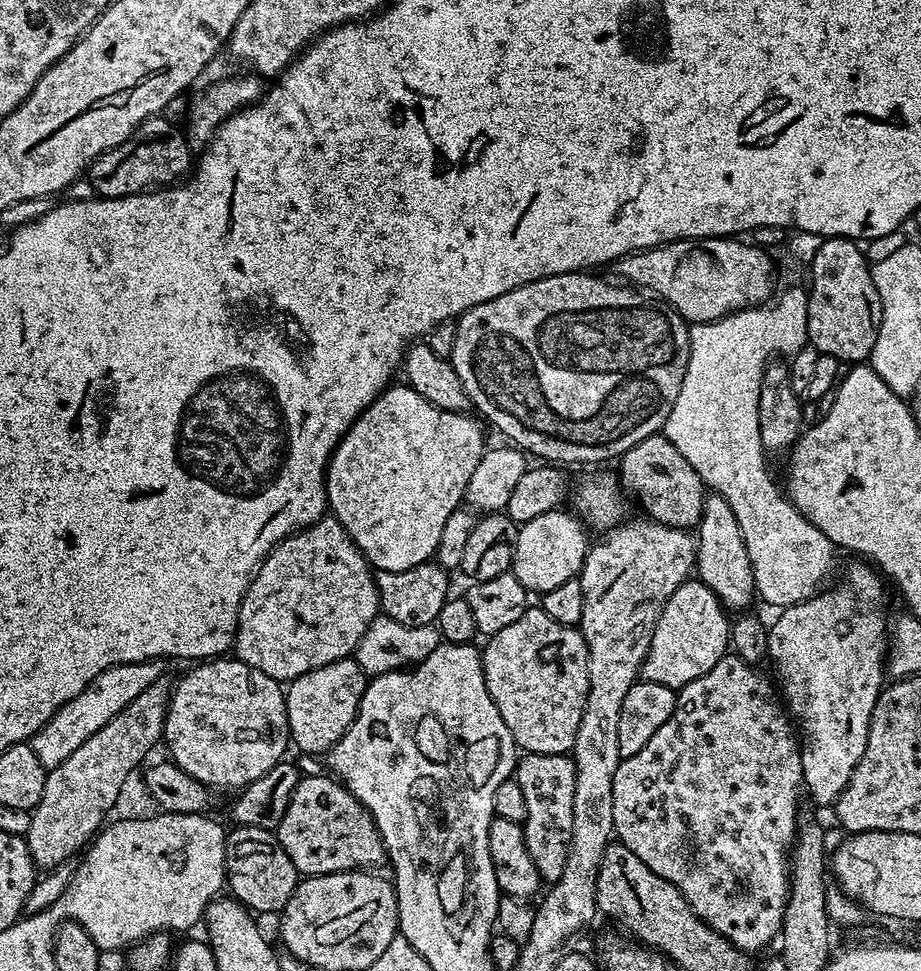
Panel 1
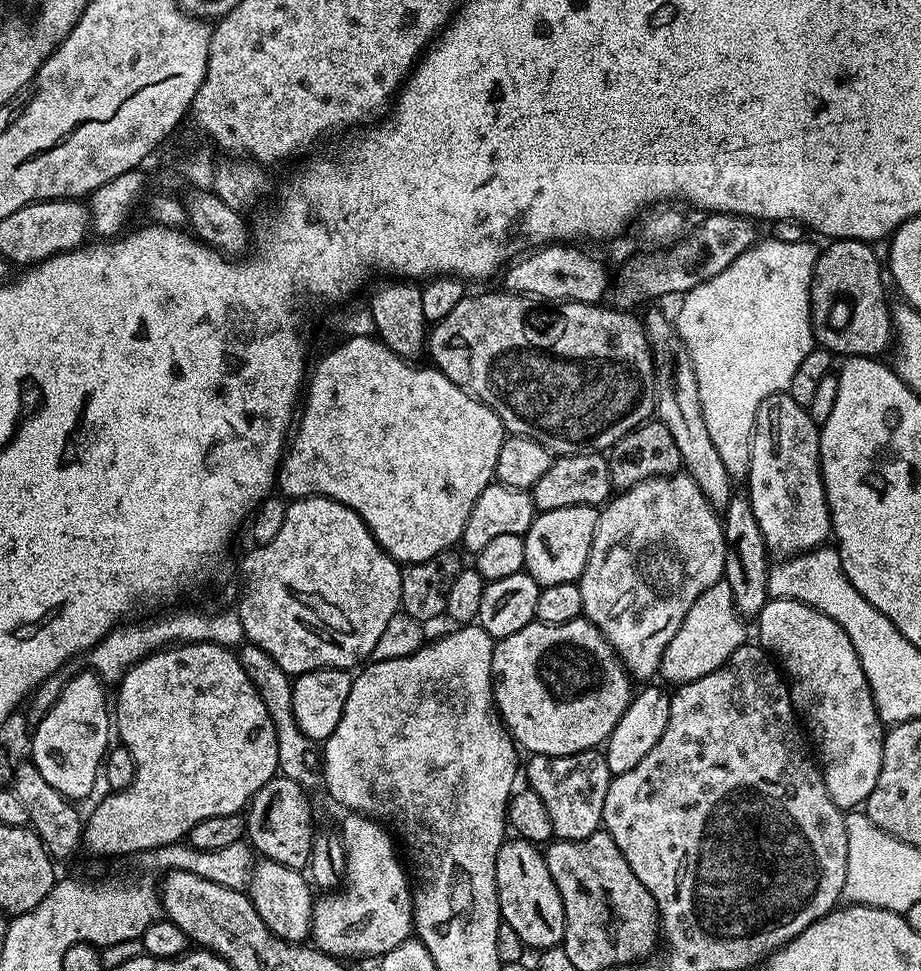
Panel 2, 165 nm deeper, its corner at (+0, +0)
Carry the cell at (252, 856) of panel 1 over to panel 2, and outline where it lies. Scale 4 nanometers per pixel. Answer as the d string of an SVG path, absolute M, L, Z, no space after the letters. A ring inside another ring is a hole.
M263 858L255 861L252 869L252 879L246 889L255 910L280 939L288 943L301 944L312 934L312 905L314 903L314 888L306 879L303 871L287 868L273 860Z

